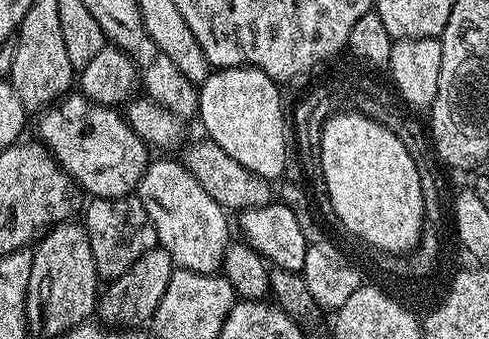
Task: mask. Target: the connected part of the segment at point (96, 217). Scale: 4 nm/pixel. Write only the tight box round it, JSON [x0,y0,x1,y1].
[82,195,157,281]

